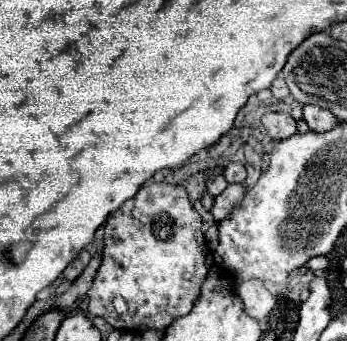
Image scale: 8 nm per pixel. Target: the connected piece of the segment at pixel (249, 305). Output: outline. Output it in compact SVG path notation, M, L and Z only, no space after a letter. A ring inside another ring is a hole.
M247 280L237 284L237 296L243 302L245 314L255 320L267 318L275 308L275 296L267 292L261 280Z

